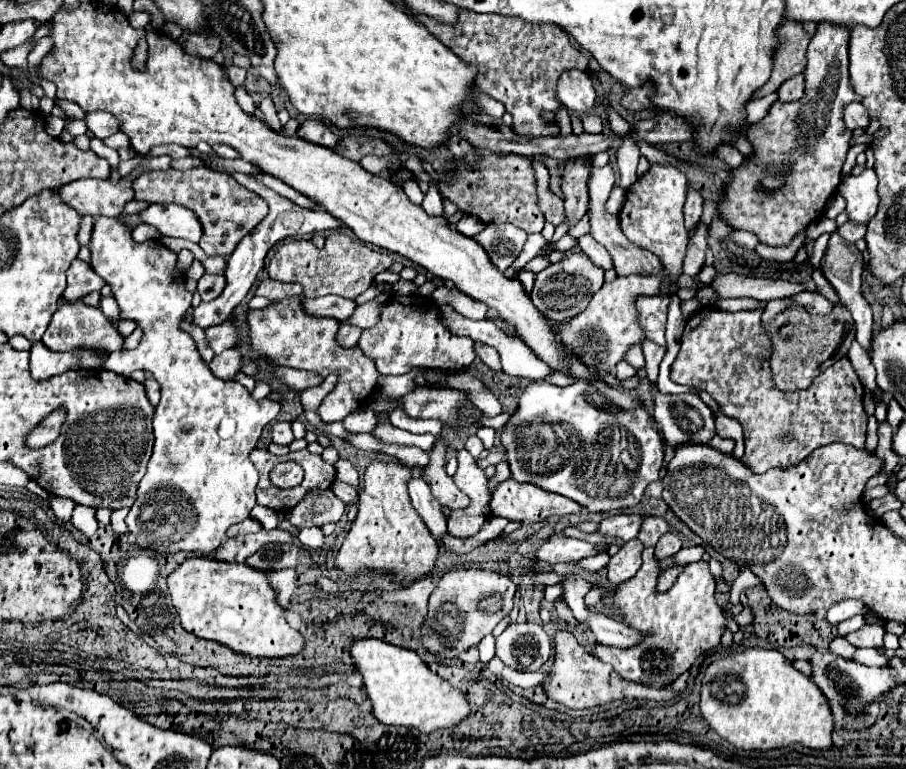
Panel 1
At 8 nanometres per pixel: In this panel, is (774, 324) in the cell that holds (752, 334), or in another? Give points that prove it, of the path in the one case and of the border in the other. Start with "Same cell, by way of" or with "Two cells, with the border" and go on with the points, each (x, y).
Two cells, with the border (762, 307), (761, 324), (764, 331), (767, 331), (771, 341), (769, 364), (774, 383), (776, 384)

